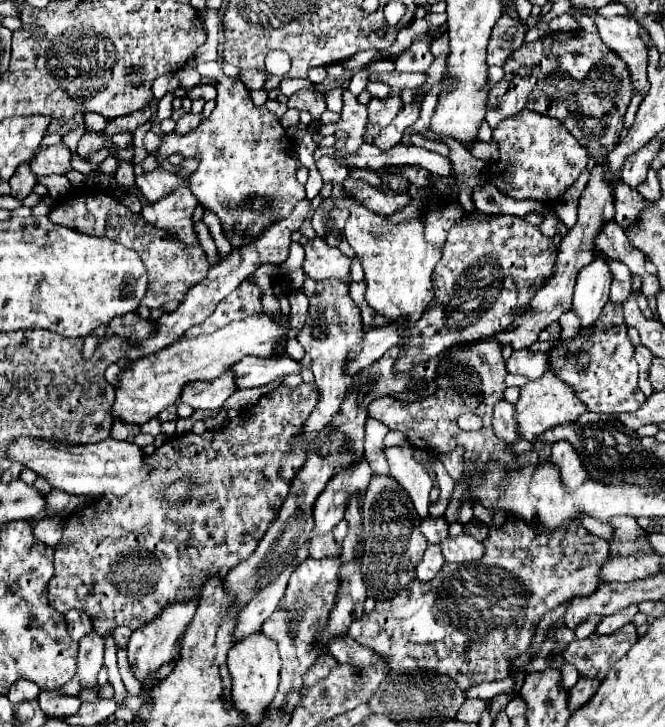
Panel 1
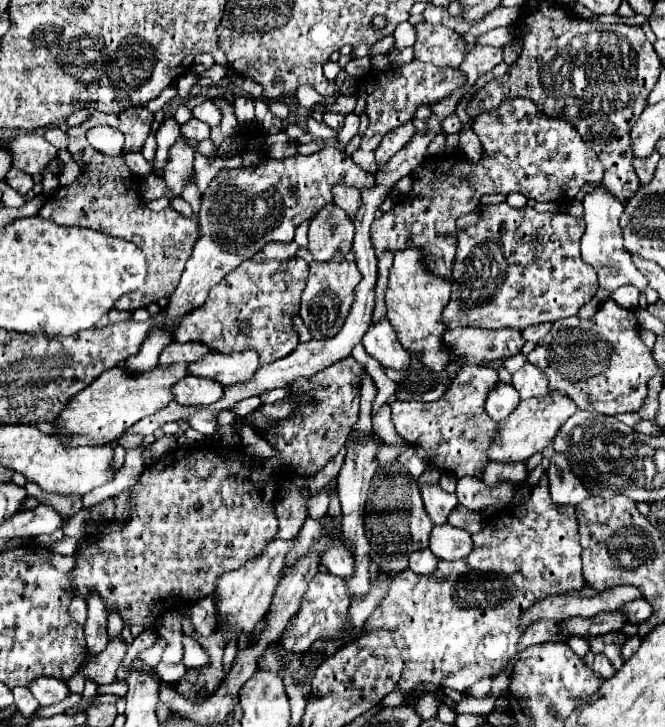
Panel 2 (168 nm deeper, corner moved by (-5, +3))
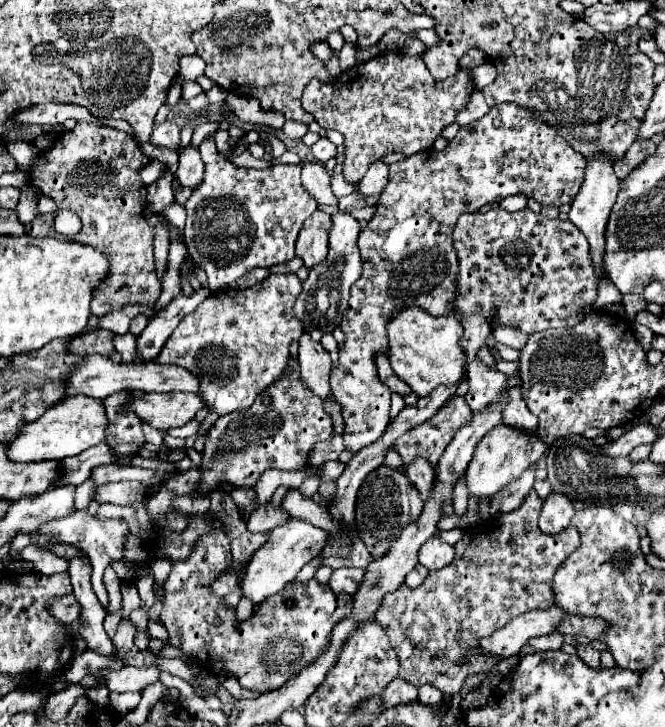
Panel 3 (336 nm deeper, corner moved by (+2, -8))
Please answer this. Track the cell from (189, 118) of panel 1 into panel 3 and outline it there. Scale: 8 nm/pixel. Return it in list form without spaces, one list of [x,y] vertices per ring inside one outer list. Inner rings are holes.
[[[185,147],[179,153],[179,167],[175,173],[175,179],[179,181],[181,187],[191,187],[195,189],[201,179],[203,179],[203,161],[197,149],[193,147]]]

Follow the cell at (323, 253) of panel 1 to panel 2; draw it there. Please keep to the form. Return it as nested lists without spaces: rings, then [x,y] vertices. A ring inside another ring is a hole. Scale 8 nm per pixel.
[[[326,204],[308,230],[308,250],[316,262],[328,262],[336,254],[346,256],[354,238],[354,224],[342,208]]]

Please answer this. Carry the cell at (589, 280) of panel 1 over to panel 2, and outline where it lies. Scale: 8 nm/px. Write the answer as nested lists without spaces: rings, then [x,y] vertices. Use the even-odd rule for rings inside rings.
[[[600,186],[592,194],[586,194],[582,204],[584,204],[584,222],[586,222],[586,232],[582,236],[582,260],[596,270],[598,286],[604,290],[610,290],[610,292],[614,292],[616,288],[626,286],[626,284],[632,284],[632,286],[644,290],[648,286],[648,280],[632,264],[632,258],[622,242],[618,218],[622,214],[624,204],[620,200],[616,200],[612,194],[608,194],[604,190],[604,186]]]

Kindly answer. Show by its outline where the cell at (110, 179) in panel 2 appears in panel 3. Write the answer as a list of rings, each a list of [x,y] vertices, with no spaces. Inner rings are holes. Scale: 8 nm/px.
[[[77,123],[75,129],[65,131],[51,147],[43,149],[31,165],[29,183],[39,189],[39,193],[51,197],[59,209],[77,213],[83,227],[77,235],[67,237],[37,217],[37,223],[31,221],[25,225],[27,233],[33,237],[85,243],[109,259],[109,275],[101,281],[101,287],[93,291],[91,311],[97,317],[123,305],[141,303],[153,307],[161,293],[161,281],[157,279],[153,261],[153,227],[143,219],[147,189],[139,177],[139,171],[149,161],[129,133],[93,123]]]

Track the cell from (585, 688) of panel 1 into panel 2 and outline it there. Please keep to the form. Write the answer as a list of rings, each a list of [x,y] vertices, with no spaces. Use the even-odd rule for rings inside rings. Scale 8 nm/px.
[[[588,652],[586,654],[586,658],[584,658],[584,664],[588,664],[598,676],[600,676],[600,680],[604,682],[604,680],[610,680],[612,676],[614,676],[614,668],[612,668],[612,664],[608,662],[608,658],[606,656],[602,656],[602,654],[592,654],[592,652]]]

